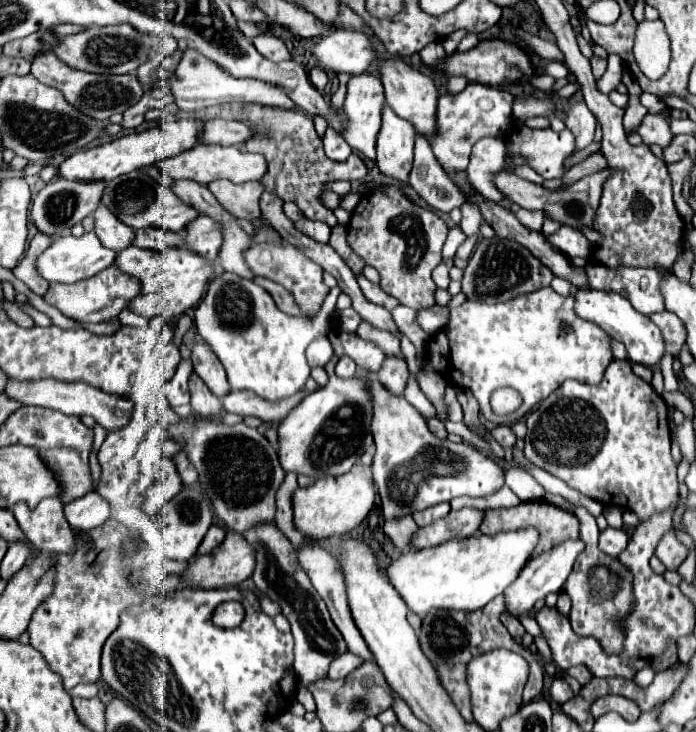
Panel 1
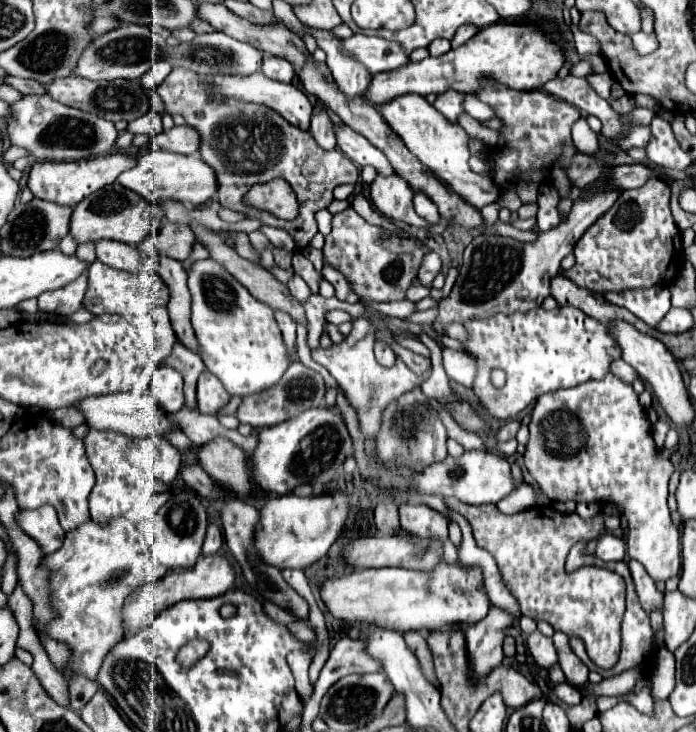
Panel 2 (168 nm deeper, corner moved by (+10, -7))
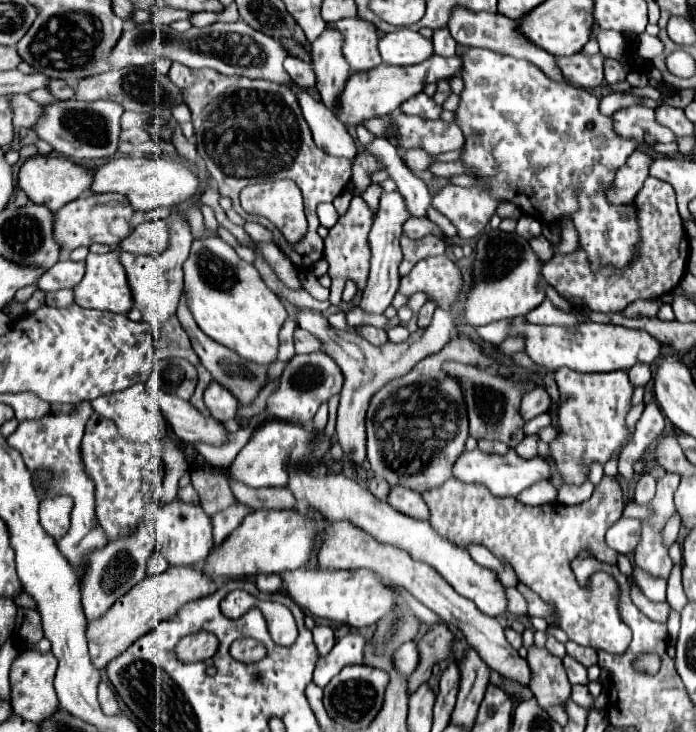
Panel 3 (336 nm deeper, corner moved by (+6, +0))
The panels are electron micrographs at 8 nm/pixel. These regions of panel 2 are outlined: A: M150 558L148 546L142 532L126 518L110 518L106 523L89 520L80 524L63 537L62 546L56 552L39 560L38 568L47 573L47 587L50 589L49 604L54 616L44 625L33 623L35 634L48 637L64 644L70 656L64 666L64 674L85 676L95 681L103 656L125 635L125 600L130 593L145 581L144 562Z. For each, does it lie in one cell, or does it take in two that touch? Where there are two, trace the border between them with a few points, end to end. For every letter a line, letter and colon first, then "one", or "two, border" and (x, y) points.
A: one

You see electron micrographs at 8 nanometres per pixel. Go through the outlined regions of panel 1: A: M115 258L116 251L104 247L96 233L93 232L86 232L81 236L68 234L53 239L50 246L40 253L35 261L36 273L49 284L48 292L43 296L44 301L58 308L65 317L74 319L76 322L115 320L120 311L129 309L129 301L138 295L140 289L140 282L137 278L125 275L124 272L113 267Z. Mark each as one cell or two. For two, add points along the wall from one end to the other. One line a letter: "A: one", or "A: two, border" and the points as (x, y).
A: two, border (112, 266), (107, 266), (92, 276), (69, 284), (57, 282), (49, 284)

